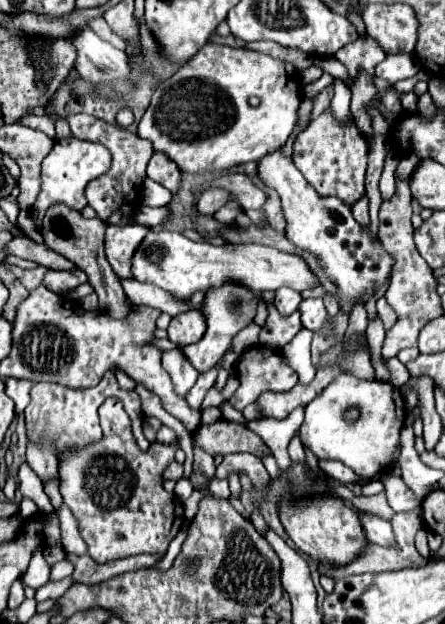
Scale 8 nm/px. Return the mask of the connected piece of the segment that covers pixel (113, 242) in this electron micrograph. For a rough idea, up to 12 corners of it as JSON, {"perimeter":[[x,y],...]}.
{"perimeter":[[110,224],[106,258],[118,278],[132,278],[132,254],[148,228]]}

